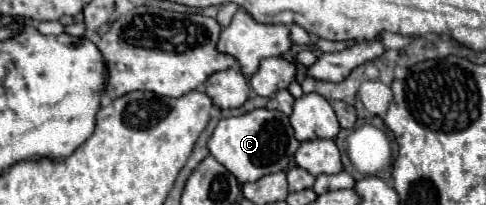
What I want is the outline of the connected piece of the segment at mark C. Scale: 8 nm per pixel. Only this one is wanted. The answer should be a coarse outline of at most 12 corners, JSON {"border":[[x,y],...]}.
{"border":[[267,107],[221,119],[209,153],[253,183],[285,171],[299,147]]}

